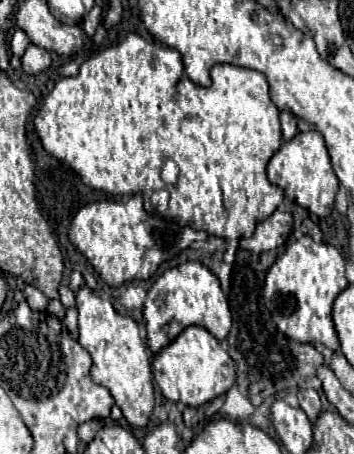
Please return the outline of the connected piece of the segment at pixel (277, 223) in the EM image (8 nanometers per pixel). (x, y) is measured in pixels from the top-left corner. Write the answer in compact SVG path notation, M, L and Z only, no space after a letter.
M275 210L269 218L257 222L257 228L251 238L241 238L239 248L245 248L249 252L275 250L287 240L291 232L291 224L293 224L293 218L289 212Z

